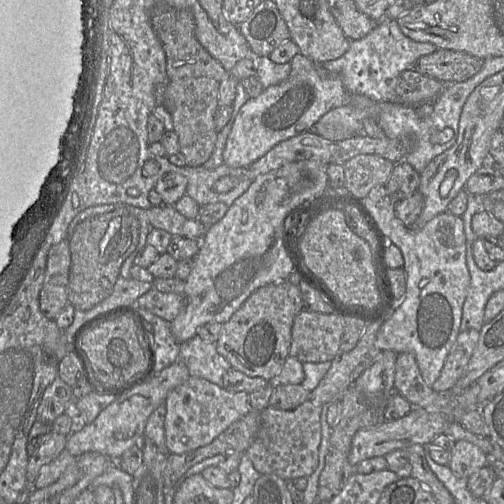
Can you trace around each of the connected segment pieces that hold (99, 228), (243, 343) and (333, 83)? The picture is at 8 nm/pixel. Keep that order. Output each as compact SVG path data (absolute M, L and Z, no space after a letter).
M128 209L89 217L69 235L70 274L68 303L87 311L107 298L113 290L124 260L135 251L139 241L139 221Z
M288 280L260 287L222 324L221 333L215 343L217 352L232 368L249 377L271 381L280 374L289 356L293 321L303 309L299 286Z
M301 53L296 54L291 59L290 64L291 72L285 81L264 89L259 96L250 98L240 108L223 152L223 162L227 166L232 168L248 168L248 166L264 156L279 142L309 131L328 111L348 104L350 93L346 91L342 80L338 76L324 74L320 71L321 66L316 65Z

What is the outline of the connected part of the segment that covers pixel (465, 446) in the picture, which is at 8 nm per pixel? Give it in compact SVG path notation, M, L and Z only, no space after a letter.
M466 440L456 441L451 449L449 467L460 478L469 478L487 465L488 456L476 445Z

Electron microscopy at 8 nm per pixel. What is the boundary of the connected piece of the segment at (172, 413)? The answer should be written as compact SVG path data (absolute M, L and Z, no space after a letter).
M190 376L165 399L165 439L168 454L183 454L211 443L232 423L251 411L249 393L230 392L206 379Z

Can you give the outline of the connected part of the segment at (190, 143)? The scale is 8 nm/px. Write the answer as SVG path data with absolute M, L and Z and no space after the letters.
M209 77L182 78L166 83L164 106L172 116L180 152L189 166L202 166L212 155L219 133L215 125L218 94L219 82Z

